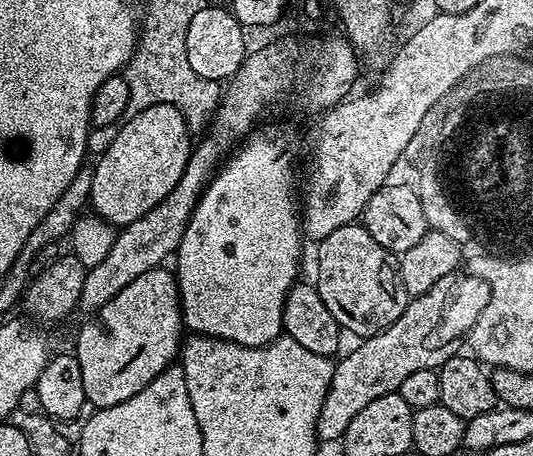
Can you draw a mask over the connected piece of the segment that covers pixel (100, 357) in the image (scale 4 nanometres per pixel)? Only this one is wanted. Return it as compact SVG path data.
M161 267L154 271L146 271L146 275L138 275L134 283L126 283L110 303L87 318L88 322L80 329L76 337L74 352L78 359L78 367L82 367L82 387L86 391L86 402L96 409L114 407L118 403L126 403L146 383L150 383L163 369L177 360L182 349L182 336L185 332L184 315L180 308L180 288L176 286L176 274Z

